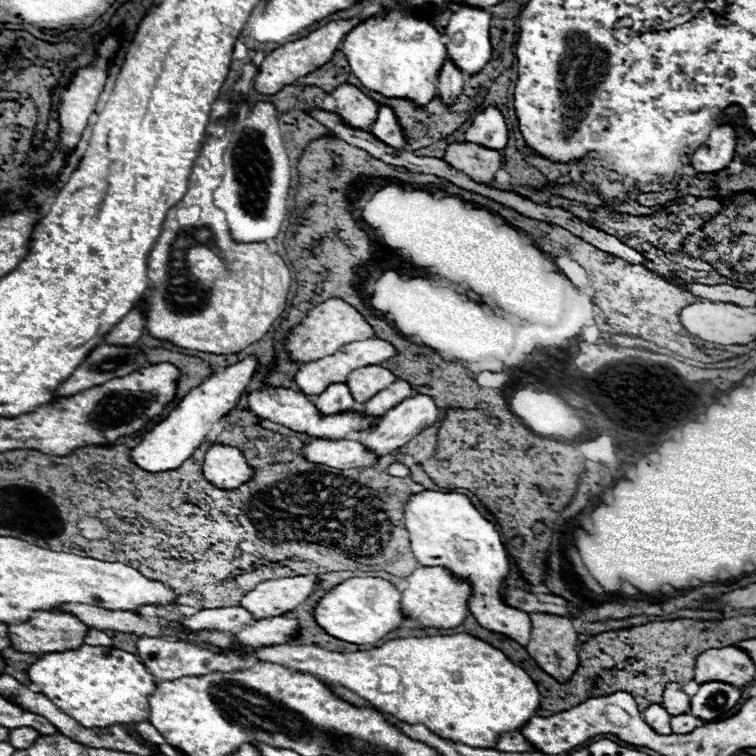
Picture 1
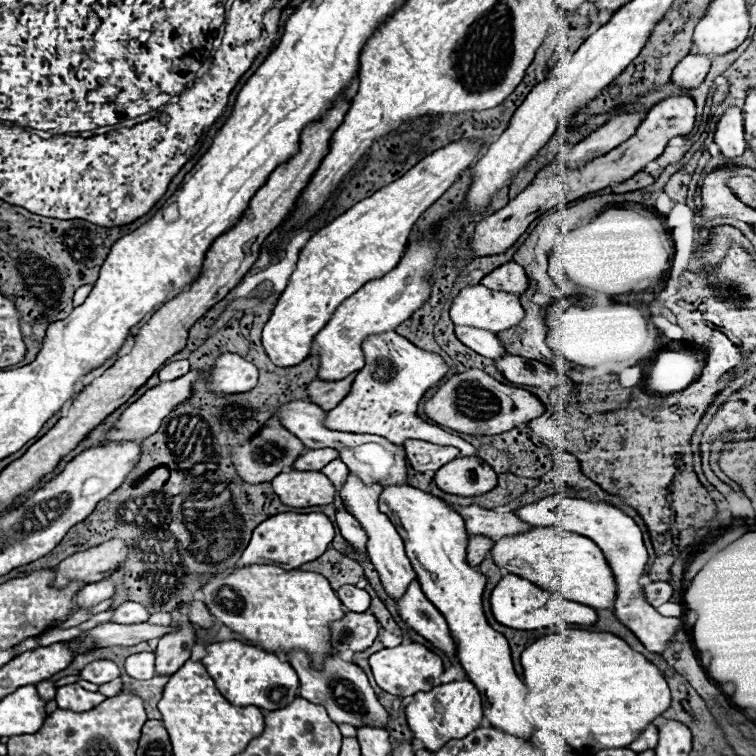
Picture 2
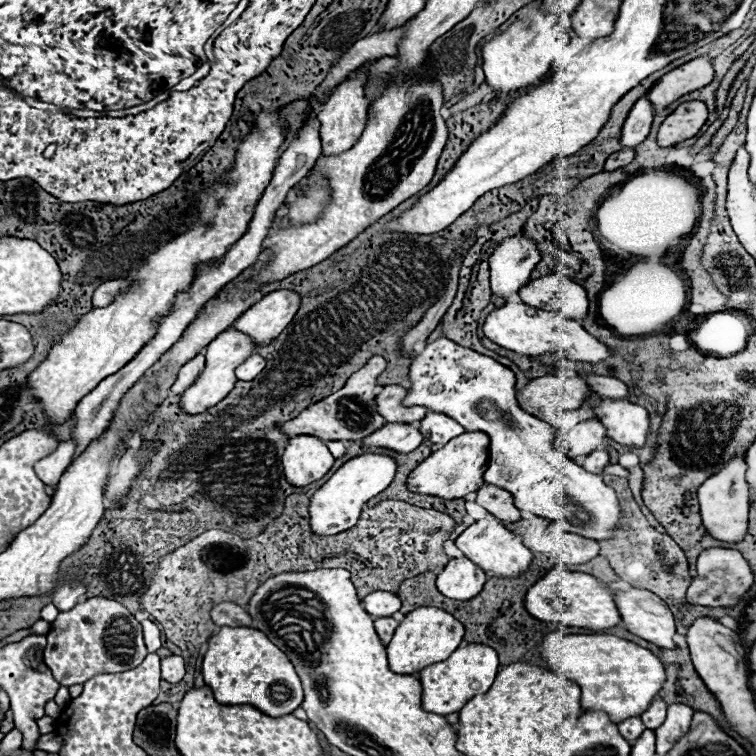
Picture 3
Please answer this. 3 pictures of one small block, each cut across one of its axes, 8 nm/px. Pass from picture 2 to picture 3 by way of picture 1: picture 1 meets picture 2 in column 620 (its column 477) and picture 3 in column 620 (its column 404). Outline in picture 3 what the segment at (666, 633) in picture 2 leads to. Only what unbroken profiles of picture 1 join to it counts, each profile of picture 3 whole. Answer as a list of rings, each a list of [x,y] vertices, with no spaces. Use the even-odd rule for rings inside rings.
[[[438,338],[428,342],[422,352],[412,358],[410,364],[410,388],[404,398],[404,406],[424,406],[428,412],[448,414],[456,422],[460,422],[468,432],[486,432],[490,436],[490,460],[484,480],[492,486],[500,486],[514,496],[514,504],[520,510],[532,512],[536,516],[558,520],[566,514],[566,506],[578,506],[578,518],[582,516],[586,524],[586,538],[592,540],[610,540],[620,526],[620,502],[616,492],[602,482],[600,474],[590,474],[574,460],[570,460],[562,450],[554,446],[554,428],[520,410],[516,402],[516,378],[514,372],[490,356],[478,354],[470,348],[464,348],[448,338]]]

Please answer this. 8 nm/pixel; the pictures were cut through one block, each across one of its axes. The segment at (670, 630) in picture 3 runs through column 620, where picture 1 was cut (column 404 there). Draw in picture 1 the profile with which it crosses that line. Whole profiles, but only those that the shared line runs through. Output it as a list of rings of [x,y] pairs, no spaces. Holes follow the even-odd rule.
[[[422,566],[410,574],[408,588],[400,596],[400,610],[416,628],[456,628],[468,616],[466,600],[470,592],[468,584],[458,584],[444,568]]]

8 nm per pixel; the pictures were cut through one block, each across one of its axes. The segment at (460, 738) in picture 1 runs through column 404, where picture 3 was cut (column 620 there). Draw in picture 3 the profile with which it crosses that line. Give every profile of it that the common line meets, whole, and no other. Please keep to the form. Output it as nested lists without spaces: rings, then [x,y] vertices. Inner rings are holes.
[[[554,631],[540,642],[540,658],[550,672],[572,680],[582,688],[584,712],[606,712],[614,724],[620,724],[630,716],[640,716],[648,730],[656,730],[656,726],[666,718],[668,704],[654,700],[666,680],[664,666],[650,650],[630,640],[612,634],[562,634]]]

